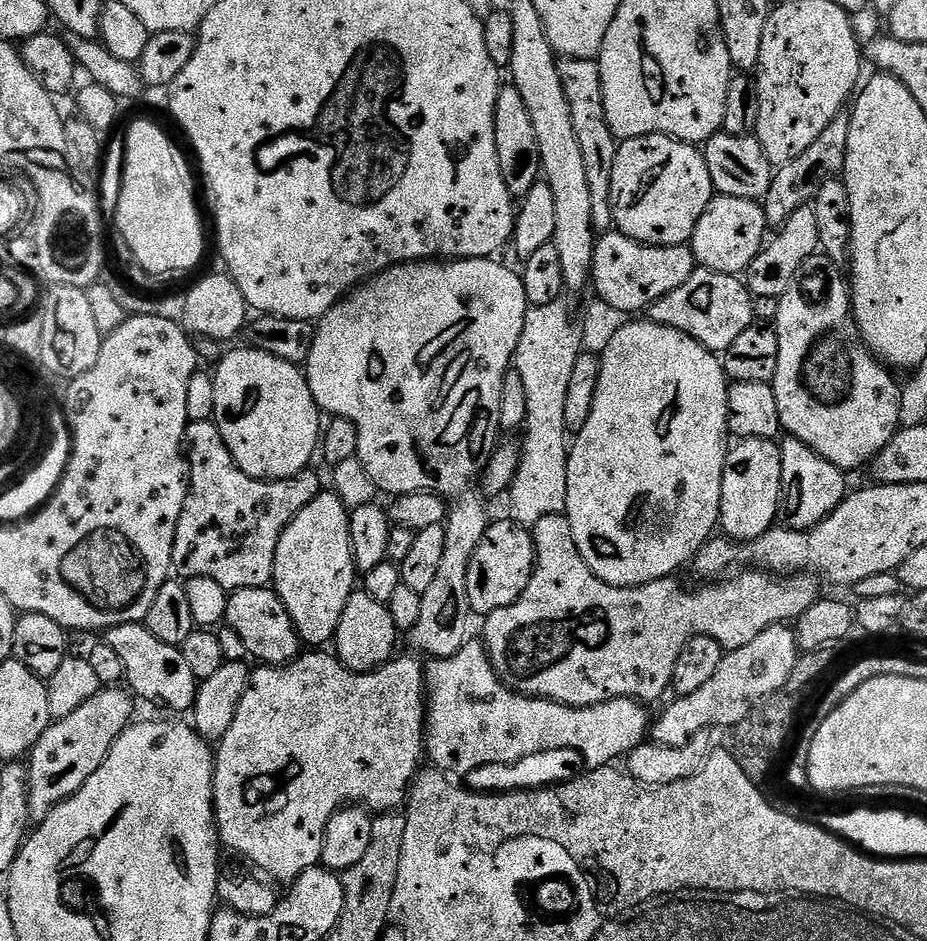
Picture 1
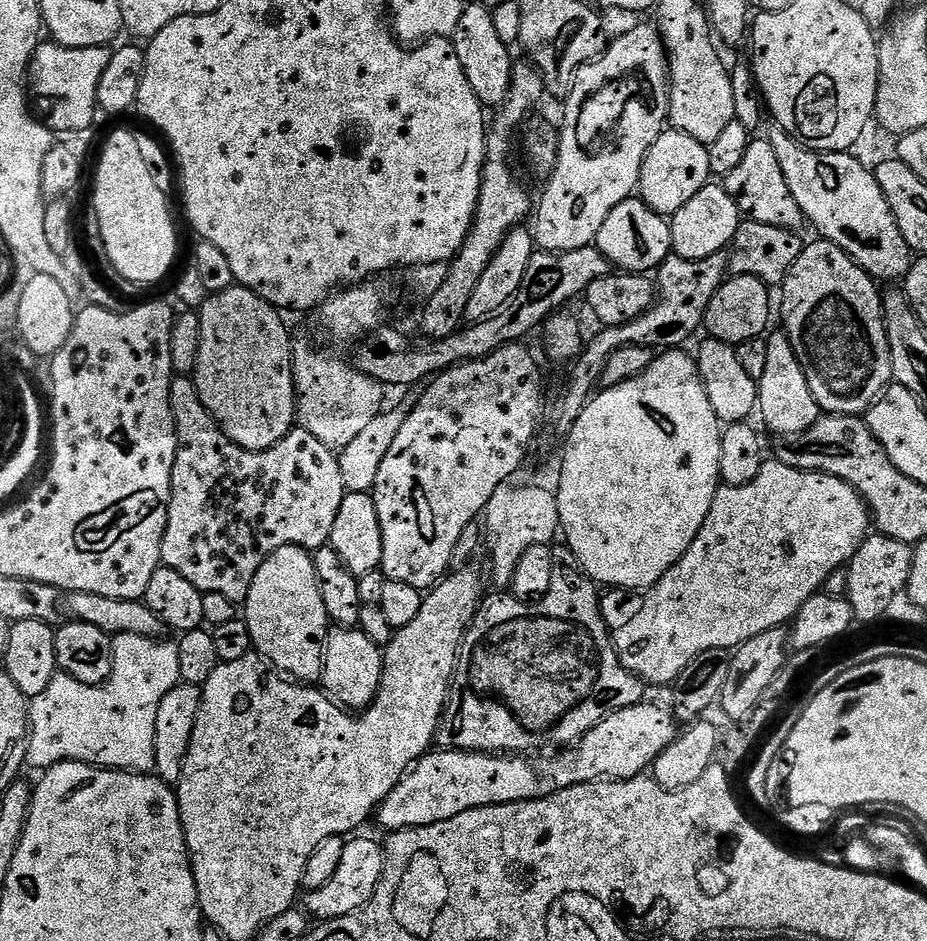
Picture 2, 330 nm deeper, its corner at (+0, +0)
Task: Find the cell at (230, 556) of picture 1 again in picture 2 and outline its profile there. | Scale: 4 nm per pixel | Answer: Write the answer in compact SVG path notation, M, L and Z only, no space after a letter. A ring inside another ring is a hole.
M176 378L172 381L172 413L176 423L176 457L172 471L172 493L168 503L168 529L164 531L160 547L160 559L163 567L173 568L178 574L182 574L182 578L186 578L186 582L194 585L199 592L213 596L225 596L227 600L233 602L243 602L254 582L254 574L258 574L262 562L266 562L266 558L270 558L270 554L274 554L286 546L319 550L331 541L334 518L338 518L338 510L346 495L342 470L339 469L338 456L333 449L326 447L314 434L310 434L299 426L293 427L292 433L282 443L269 448L267 452L248 452L244 448L239 448L221 430L215 418L208 413L206 406L200 401L200 395L196 393L195 383L188 378Z

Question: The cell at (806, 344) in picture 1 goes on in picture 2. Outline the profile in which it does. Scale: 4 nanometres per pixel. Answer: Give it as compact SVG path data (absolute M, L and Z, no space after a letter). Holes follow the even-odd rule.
M823 238L817 239L817 241L817 244L810 245L800 257L795 257L791 275L785 279L782 285L782 291L784 291L784 325L782 325L782 328L788 341L792 343L792 348L796 351L796 357L800 359L800 365L804 367L804 373L810 382L810 390L818 402L821 413L829 416L860 418L884 395L886 389L893 383L892 355L888 345L888 330L884 325L884 298L881 289L876 289L878 287L877 281L856 265L838 246L834 246L829 240Z

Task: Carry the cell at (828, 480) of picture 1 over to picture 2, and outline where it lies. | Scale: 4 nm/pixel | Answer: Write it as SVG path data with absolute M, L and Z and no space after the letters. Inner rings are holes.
M783 331L774 332L767 337L766 370L758 382L758 416L768 423L769 430L776 436L803 437L821 419L822 413L792 343Z

